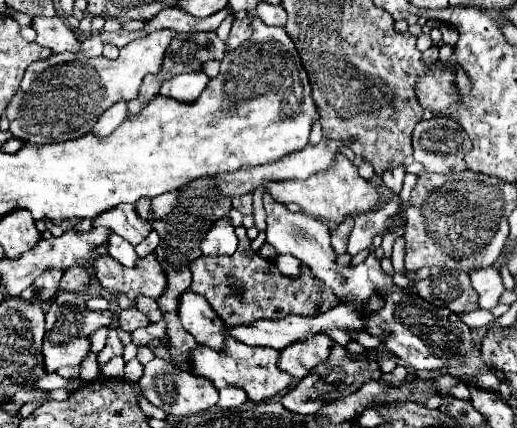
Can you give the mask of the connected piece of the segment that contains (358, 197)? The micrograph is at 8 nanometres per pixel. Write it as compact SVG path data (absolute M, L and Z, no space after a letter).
M340 153L336 155L334 163L326 171L314 173L306 181L266 181L264 187L270 191L270 195L278 203L284 203L284 205L296 203L296 205L300 205L300 209L306 215L312 215L312 217L328 221L328 223L340 223L348 215L366 213L378 203L376 187L370 181L362 179L358 175L358 169L352 165L352 161L348 161Z

